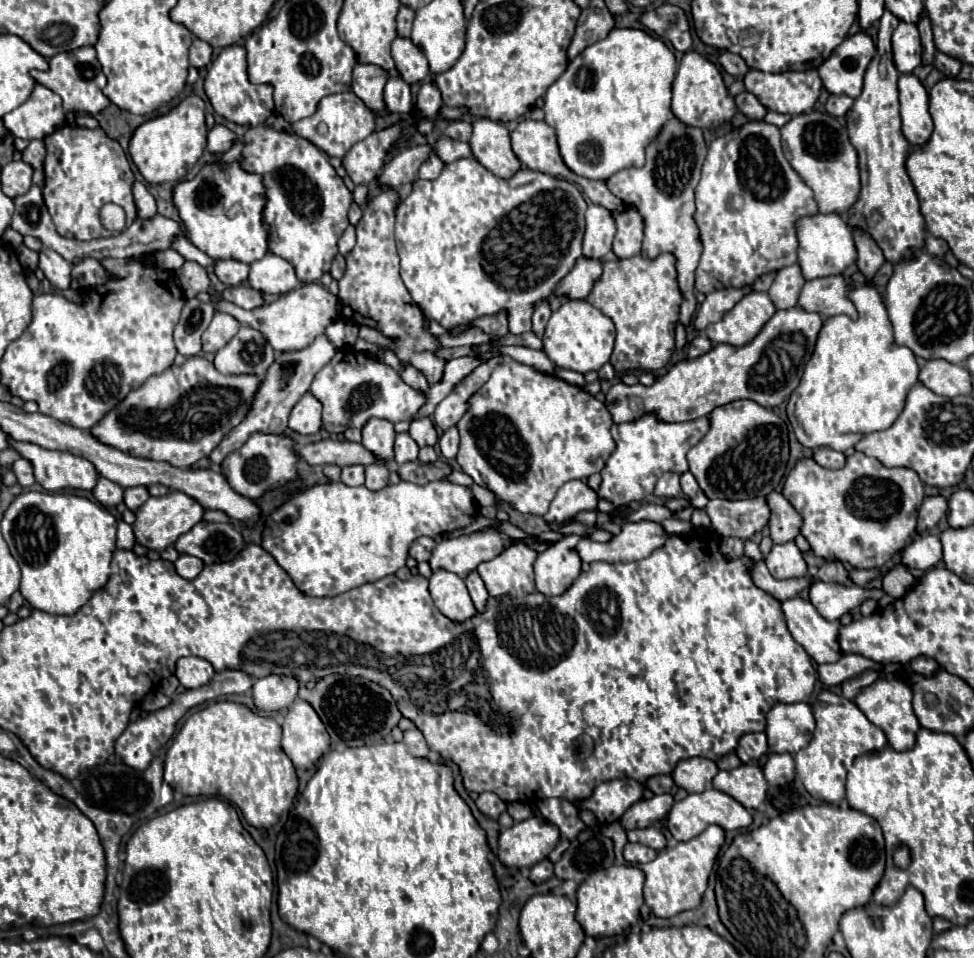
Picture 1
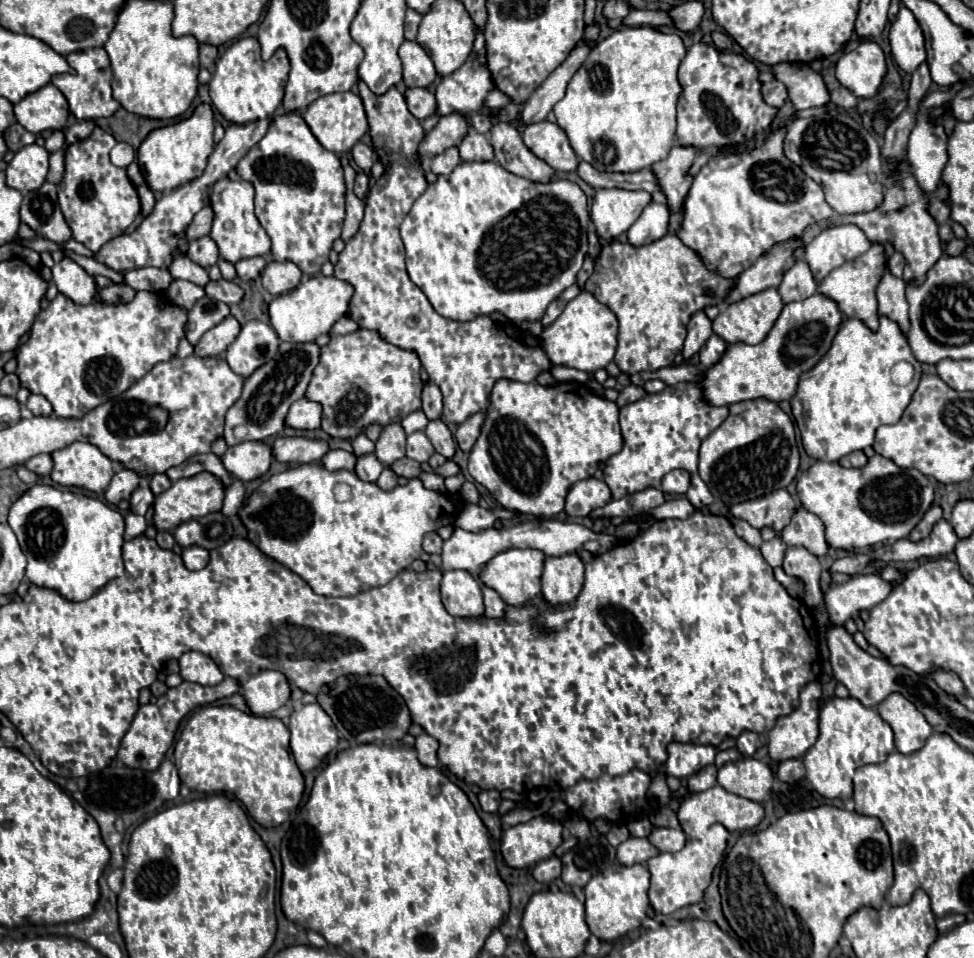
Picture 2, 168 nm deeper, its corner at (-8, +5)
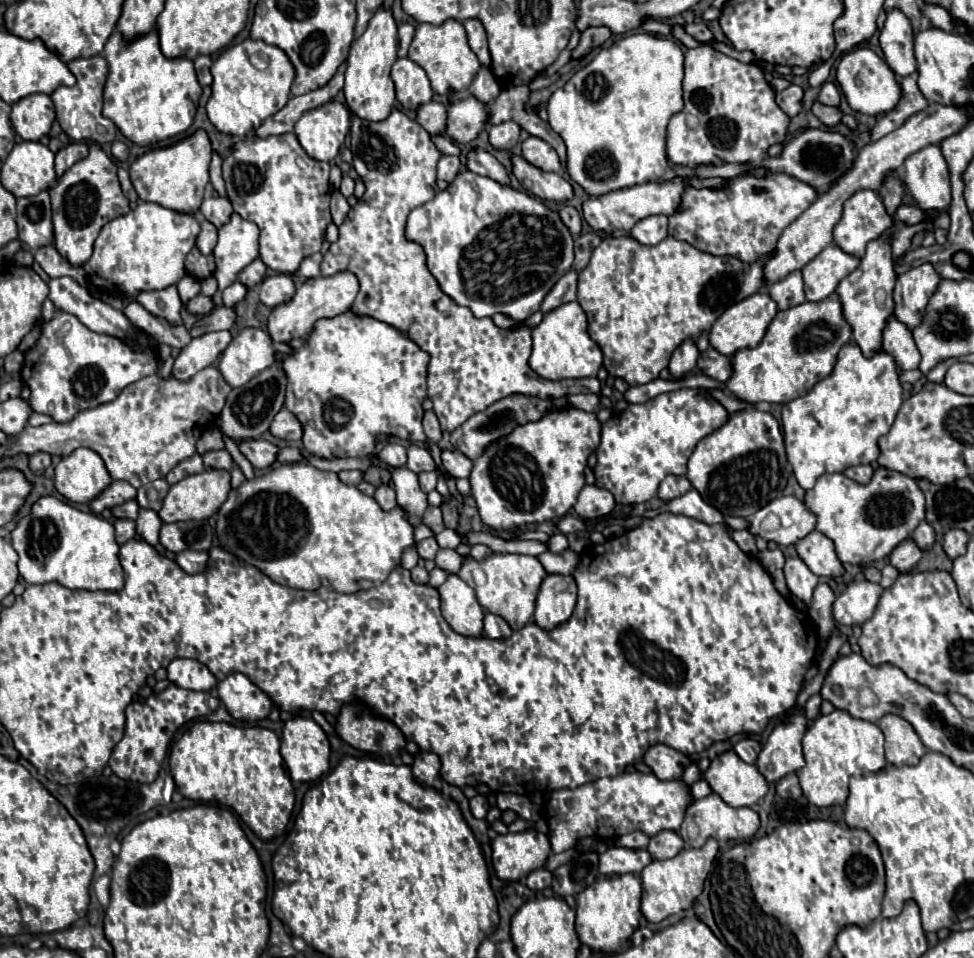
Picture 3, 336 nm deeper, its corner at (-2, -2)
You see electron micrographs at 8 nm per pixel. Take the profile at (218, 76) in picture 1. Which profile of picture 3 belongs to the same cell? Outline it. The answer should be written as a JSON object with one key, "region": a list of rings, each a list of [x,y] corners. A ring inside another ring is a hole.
{"region":[[[246,39],[242,43],[236,43],[224,49],[220,57],[214,61],[210,71],[212,71],[214,81],[212,81],[212,95],[206,103],[206,111],[208,111],[208,119],[212,121],[212,125],[222,133],[248,135],[254,129],[258,129],[266,117],[282,109],[286,101],[290,99],[294,67],[282,49],[268,45],[264,41]],[[252,53],[259,55],[252,55]],[[250,55],[257,56],[254,57],[256,59],[254,62],[252,60],[252,65],[258,69],[250,65],[250,59],[248,59]],[[263,66],[266,69],[258,71]]]}

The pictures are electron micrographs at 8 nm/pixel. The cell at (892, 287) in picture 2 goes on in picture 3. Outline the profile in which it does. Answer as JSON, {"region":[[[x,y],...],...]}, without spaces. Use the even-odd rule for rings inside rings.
{"region":[[[890,315],[886,319],[886,327],[882,333],[882,349],[890,355],[894,355],[898,367],[902,371],[906,369],[918,369],[920,363],[920,351],[912,339],[910,329],[896,319],[896,315]]]}

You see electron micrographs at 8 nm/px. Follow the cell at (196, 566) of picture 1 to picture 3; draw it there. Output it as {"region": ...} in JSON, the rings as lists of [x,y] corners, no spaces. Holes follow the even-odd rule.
{"region":[[[182,551],[176,555],[176,563],[190,575],[204,571],[206,561],[208,561],[206,551]]]}

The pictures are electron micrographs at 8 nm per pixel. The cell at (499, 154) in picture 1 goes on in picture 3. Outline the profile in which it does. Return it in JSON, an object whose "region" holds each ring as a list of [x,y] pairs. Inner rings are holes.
{"region":[[[512,155],[510,161],[514,177],[528,193],[546,201],[566,201],[572,197],[572,185],[558,173],[546,173],[538,169],[530,165],[522,155]]]}

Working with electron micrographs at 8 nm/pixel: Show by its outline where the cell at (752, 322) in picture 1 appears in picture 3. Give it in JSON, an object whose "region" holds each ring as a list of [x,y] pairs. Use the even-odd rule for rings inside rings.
{"region":[[[758,291],[746,299],[742,299],[740,303],[732,305],[730,309],[726,309],[718,321],[712,325],[710,329],[710,345],[722,353],[722,355],[734,355],[740,349],[754,349],[758,347],[758,343],[762,341],[770,321],[774,319],[774,315],[778,313],[776,303],[770,299],[770,295],[766,291]]]}

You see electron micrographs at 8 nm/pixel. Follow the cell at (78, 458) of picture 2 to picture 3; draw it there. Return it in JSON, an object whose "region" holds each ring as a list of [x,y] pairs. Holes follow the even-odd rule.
{"region":[[[86,447],[62,457],[54,467],[54,487],[72,503],[90,503],[112,483],[102,457]]]}

